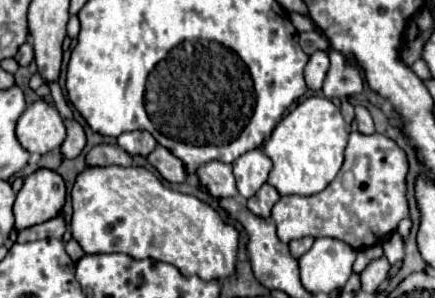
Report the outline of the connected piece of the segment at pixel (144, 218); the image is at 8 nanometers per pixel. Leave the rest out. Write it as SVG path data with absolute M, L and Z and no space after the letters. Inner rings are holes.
M87 167L73 185L73 217L71 231L73 239L83 247L85 253L125 253L135 259L157 259L175 265L183 275L197 275L205 281L223 279L235 275L235 259L239 233L223 221L219 213L207 203L193 195L185 195L165 187L145 167Z

